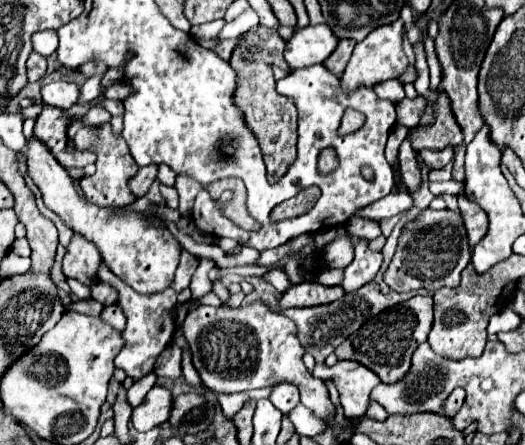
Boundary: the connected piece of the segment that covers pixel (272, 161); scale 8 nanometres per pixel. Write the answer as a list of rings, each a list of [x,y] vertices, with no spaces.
[[[260,25],[256,31],[248,33],[246,39],[234,47],[230,57],[230,65],[238,75],[234,105],[242,111],[246,125],[258,139],[258,145],[264,153],[264,163],[270,183],[276,183],[296,159],[296,107],[292,99],[276,91],[276,79],[272,71],[272,65],[288,69],[284,61],[284,45],[286,43],[278,35],[278,31]]]

